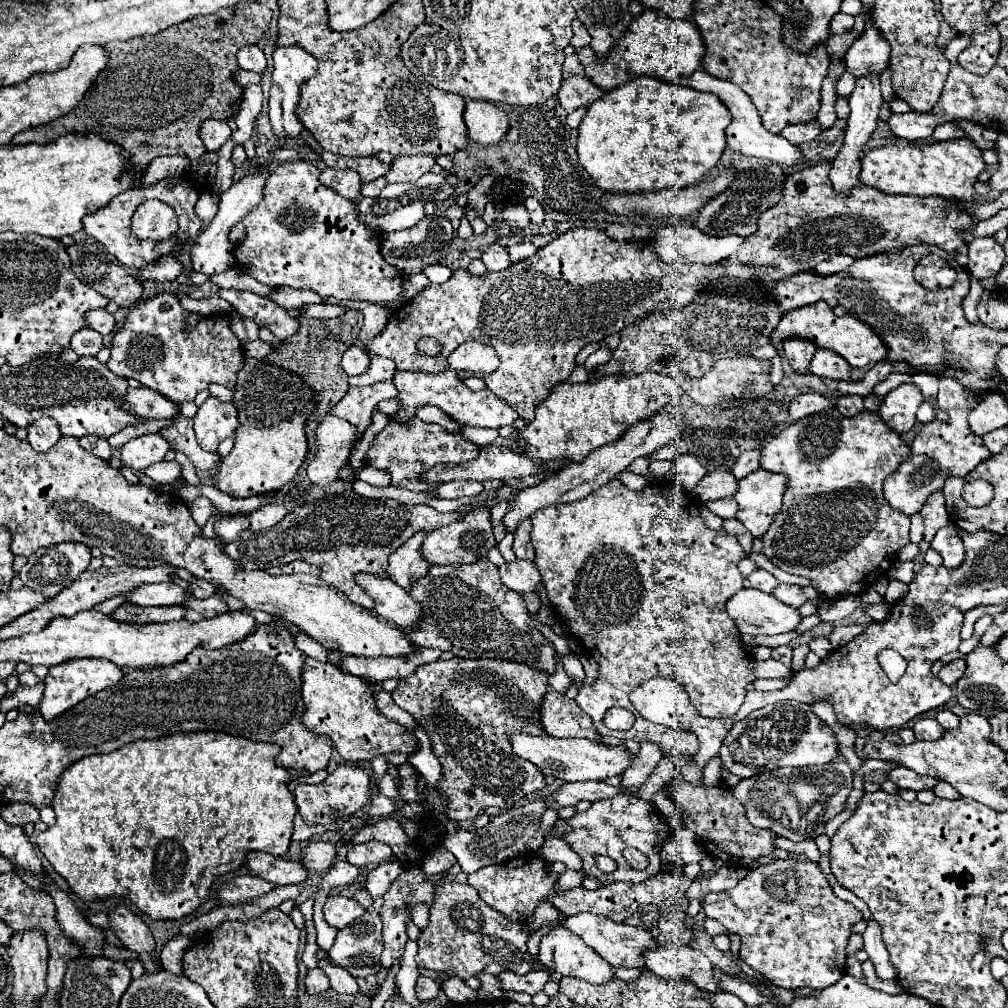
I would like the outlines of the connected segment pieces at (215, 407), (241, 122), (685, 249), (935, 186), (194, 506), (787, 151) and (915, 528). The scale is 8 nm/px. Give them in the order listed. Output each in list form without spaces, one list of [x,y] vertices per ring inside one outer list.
[[[210,396],[194,416],[194,432],[202,450],[216,452],[218,444],[232,436],[238,422],[238,410],[232,402],[222,402],[216,396]]]
[[[252,84],[244,90],[244,100],[242,100],[242,108],[236,116],[236,124],[238,124],[238,132],[232,134],[234,144],[244,144],[254,130],[254,122],[258,118],[258,114],[262,112],[262,88],[258,84]]]
[[[666,226],[656,230],[656,252],[664,262],[672,262],[676,254],[688,264],[710,264],[724,260],[740,250],[744,236],[708,236],[696,226]]]
[[[954,138],[944,142],[910,142],[910,144],[888,144],[872,148],[862,156],[862,172],[860,182],[890,194],[916,194],[916,196],[942,196],[952,200],[972,200],[974,182],[978,174],[984,170],[986,162],[982,158],[982,150],[970,138]]]
[[[198,496],[192,504],[190,504],[190,512],[192,512],[192,518],[201,528],[205,526],[210,516],[218,513],[217,509],[214,508],[214,504],[204,498],[204,496]]]
[[[698,68],[692,76],[678,78],[678,80],[680,80],[678,84],[682,84],[682,86],[688,86],[688,88],[694,88],[694,90],[700,90],[700,92],[712,92],[712,94],[716,94],[728,106],[728,110],[732,114],[732,124],[726,128],[726,140],[728,140],[728,148],[734,154],[754,156],[754,158],[766,158],[766,160],[772,160],[772,162],[776,162],[780,166],[786,166],[786,168],[796,168],[800,162],[804,162],[802,148],[790,144],[788,140],[784,140],[778,134],[770,134],[768,130],[764,130],[764,126],[760,122],[760,116],[758,116],[752,100],[736,84],[732,84],[728,80],[714,78],[708,72],[704,72],[702,68]]]
[[[918,512],[918,514],[914,514],[914,516],[912,516],[910,540],[912,540],[912,542],[916,542],[916,544],[920,544],[920,542],[922,542],[922,538],[924,538],[924,520],[922,520],[922,516],[920,516],[920,512]]]

